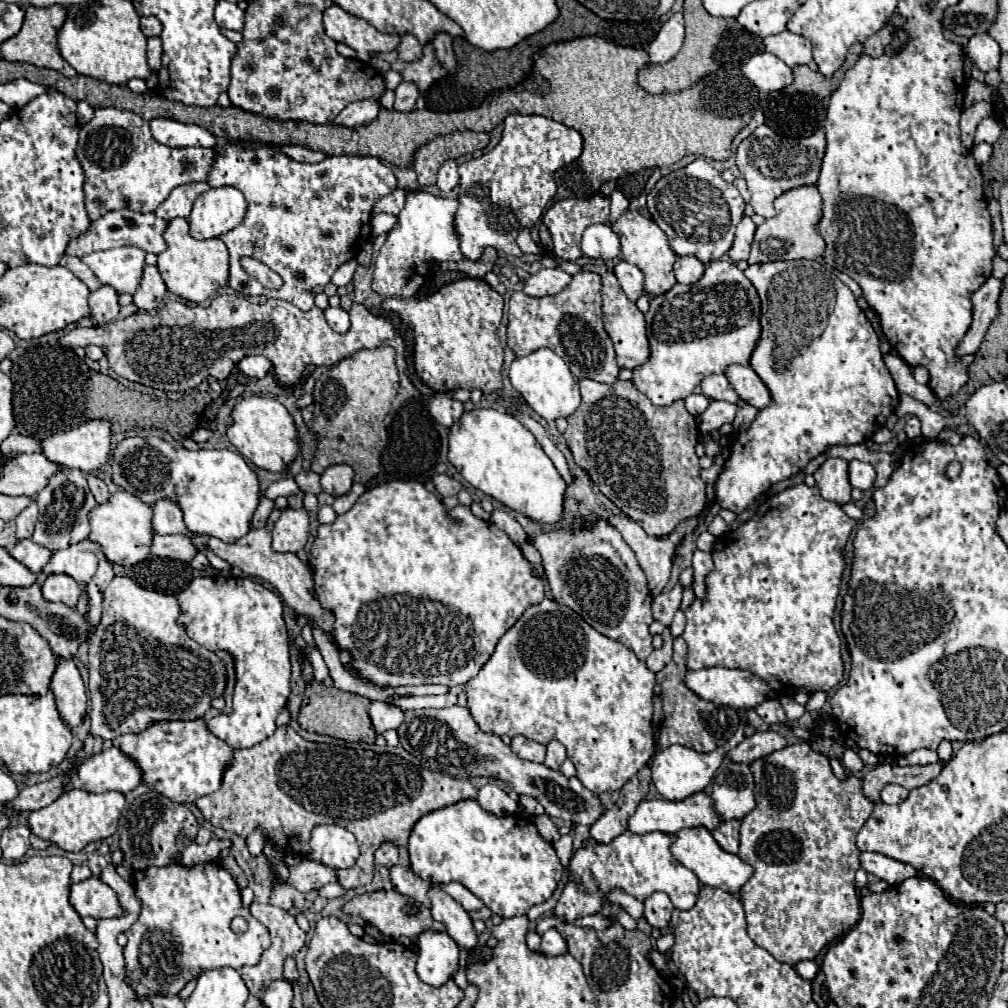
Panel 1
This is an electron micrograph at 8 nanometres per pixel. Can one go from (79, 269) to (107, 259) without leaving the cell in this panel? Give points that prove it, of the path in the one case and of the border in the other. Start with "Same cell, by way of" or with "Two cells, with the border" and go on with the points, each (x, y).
Two cells, with the border (81, 258), (82, 262), (84, 262), (86, 266), (90, 267), (90, 270), (92, 270), (94, 276), (96, 276), (96, 278), (100, 281), (101, 285)

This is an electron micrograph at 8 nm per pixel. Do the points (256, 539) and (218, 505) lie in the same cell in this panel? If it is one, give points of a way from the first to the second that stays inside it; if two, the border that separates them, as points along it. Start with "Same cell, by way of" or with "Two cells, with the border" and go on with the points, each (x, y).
Two cells, with the border (193, 533), (205, 534), (219, 538), (222, 542), (234, 543), (242, 538), (242, 536), (245, 536), (251, 529)

